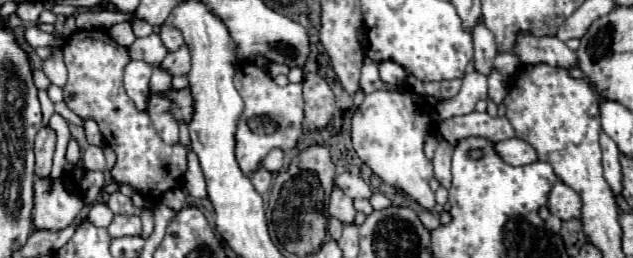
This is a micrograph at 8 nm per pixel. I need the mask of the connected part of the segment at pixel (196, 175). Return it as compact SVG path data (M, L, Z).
M191 148L187 150L187 172L185 172L185 182L183 182L181 190L193 198L205 198L207 196L205 178L203 178L203 172L199 168L199 160Z

